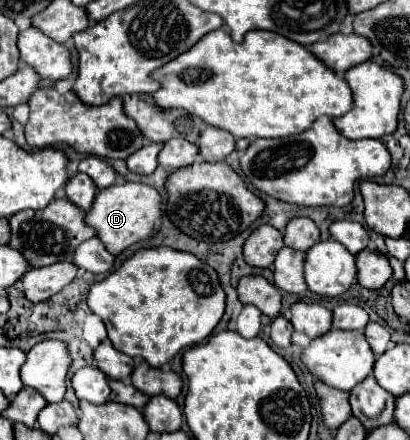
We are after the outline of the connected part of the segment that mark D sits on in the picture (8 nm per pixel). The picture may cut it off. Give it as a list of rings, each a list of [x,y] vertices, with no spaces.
[[[121,182],[97,192],[93,206],[85,214],[85,224],[97,232],[97,238],[111,254],[123,252],[127,246],[147,240],[161,226],[161,196],[155,188],[139,182]]]

